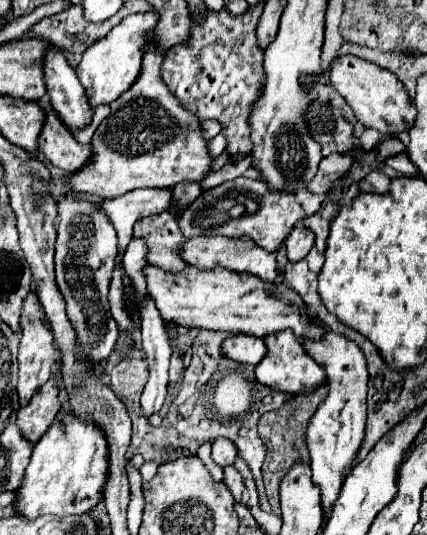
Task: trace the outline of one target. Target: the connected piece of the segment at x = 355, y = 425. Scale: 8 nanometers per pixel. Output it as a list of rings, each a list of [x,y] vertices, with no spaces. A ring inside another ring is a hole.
[[[326,332],[320,342],[304,340],[304,348],[308,354],[326,366],[326,376],[330,384],[330,394],[320,404],[316,414],[312,416],[306,432],[306,442],[310,450],[310,468],[312,468],[312,480],[322,490],[322,508],[324,514],[330,516],[332,506],[340,494],[340,488],[344,484],[346,468],[356,460],[356,454],[362,446],[364,432],[366,432],[366,412],[368,412],[368,370],[366,370],[366,358],[360,352],[360,348],[334,332]]]

